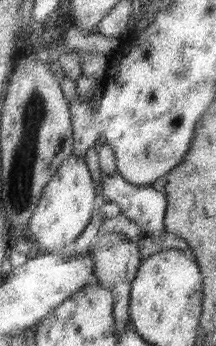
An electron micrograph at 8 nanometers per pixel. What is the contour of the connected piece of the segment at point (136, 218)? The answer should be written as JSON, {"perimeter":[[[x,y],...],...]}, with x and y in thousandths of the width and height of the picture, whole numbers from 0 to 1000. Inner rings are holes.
{"perimeter":[[[551,497],[509,503],[468,500],[463,558],[477,581],[532,584],[560,613],[597,633],[611,633],[671,676],[699,685],[769,679],[773,659],[764,653],[769,613],[778,601],[778,564],[764,555],[722,549],[699,535],[630,535],[593,526]]]}

